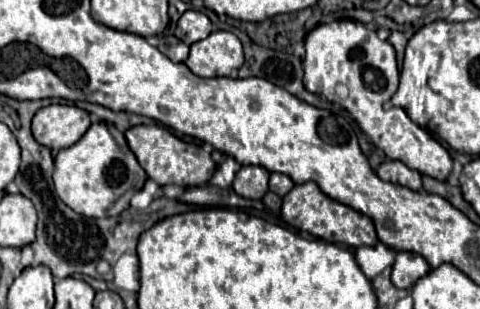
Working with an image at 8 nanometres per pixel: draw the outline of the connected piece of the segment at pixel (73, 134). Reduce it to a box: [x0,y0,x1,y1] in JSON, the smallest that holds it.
[32,105,90,151]

